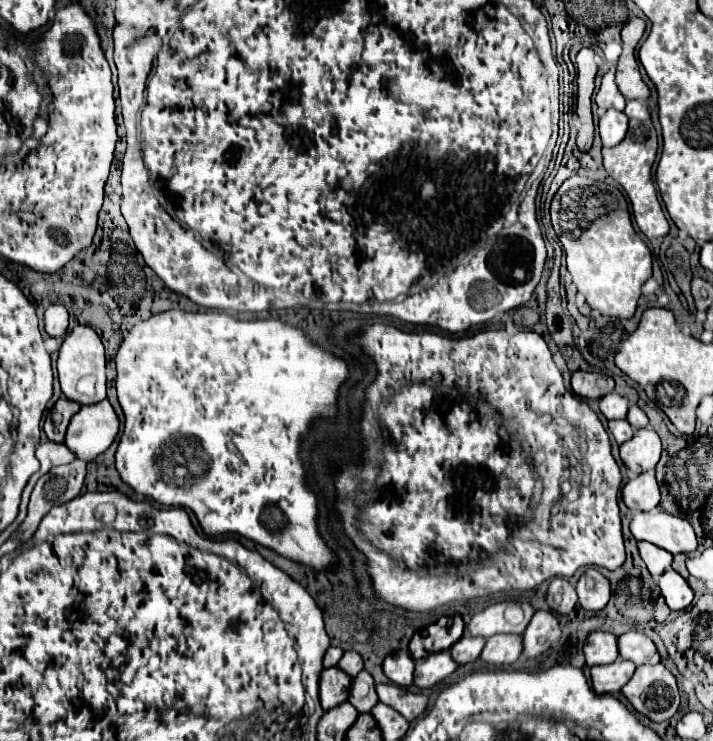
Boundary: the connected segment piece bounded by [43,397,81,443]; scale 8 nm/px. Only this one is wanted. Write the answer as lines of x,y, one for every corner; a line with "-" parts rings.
61,397
61,399
51,407
51,411
49,411
47,417
45,417
43,431
47,433
47,437
49,437
51,441
55,441
55,443
63,443
63,437
65,437
65,431
67,431
67,425
69,425
69,419
71,419
79,409
81,409
79,403

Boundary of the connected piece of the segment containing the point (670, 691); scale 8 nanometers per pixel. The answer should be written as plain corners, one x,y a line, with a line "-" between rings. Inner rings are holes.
663,663
639,665
621,691
635,711
651,721
667,721
679,709
677,681

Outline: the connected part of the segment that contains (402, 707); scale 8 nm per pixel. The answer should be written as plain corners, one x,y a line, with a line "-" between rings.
393,683
377,685
377,695
379,695
381,703
399,711
407,721
417,719
427,707
427,695
423,695
419,691
415,693
415,691
403,689
403,687
393,685

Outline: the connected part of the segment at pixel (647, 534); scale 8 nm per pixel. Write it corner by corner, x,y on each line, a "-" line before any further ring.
665,511
635,513
631,519
631,533
637,541
655,543
669,553
691,553
697,547
697,537
689,521

